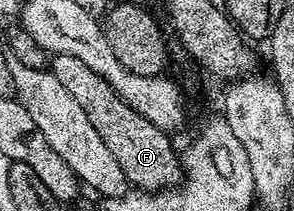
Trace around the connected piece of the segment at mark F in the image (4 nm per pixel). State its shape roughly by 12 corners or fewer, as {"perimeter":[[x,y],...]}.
{"perimeter":[[78,56],[50,69],[135,189],[182,182],[169,131]]}

